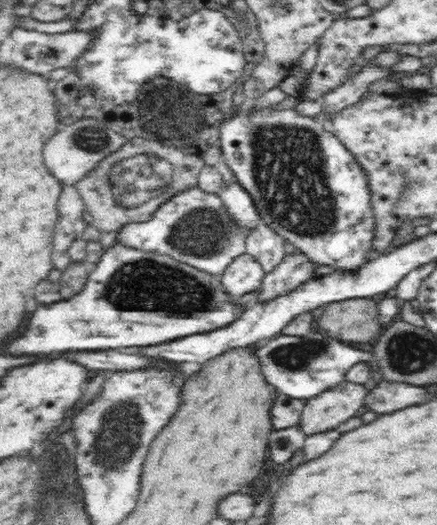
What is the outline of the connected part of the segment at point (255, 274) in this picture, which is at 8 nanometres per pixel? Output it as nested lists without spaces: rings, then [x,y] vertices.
[[[245,254],[245,256],[233,260],[229,270],[221,278],[229,294],[244,297],[258,292],[266,274],[263,266],[255,261],[253,256]]]

